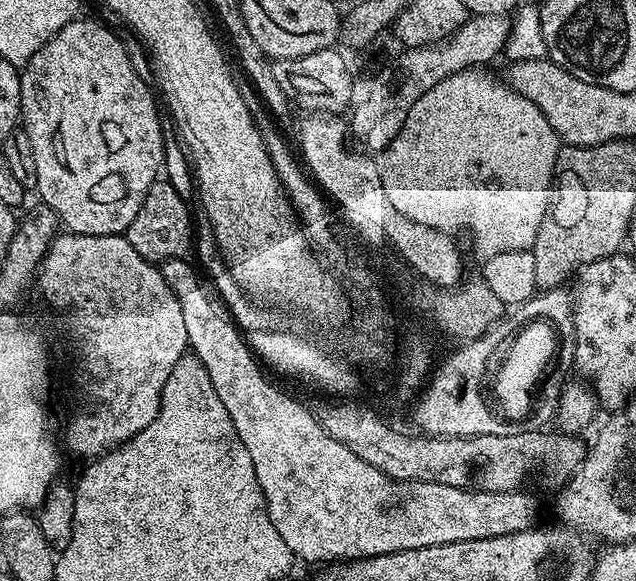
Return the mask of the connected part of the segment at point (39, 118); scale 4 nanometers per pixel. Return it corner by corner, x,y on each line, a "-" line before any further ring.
80,16
75,21
65,24
61,32
52,36
34,56
22,67
19,76
21,88
21,126
27,131
29,144
33,144
33,156
37,159
37,184
34,189
40,194
42,205
48,206
55,213
56,219
63,222
72,234
88,234
89,236
109,236
123,234
133,224
133,216
141,208
149,188
160,177
159,165
163,162
163,126
159,123
159,110
155,107
155,98
147,87
147,82
135,71
123,42
107,26
99,22
90,22
86,16

